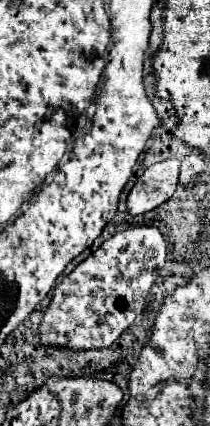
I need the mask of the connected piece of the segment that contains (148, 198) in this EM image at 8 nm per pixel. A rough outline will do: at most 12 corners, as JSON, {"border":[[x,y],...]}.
{"border":[[179,160],[149,166],[129,190],[127,212],[145,214],[177,188]]}

